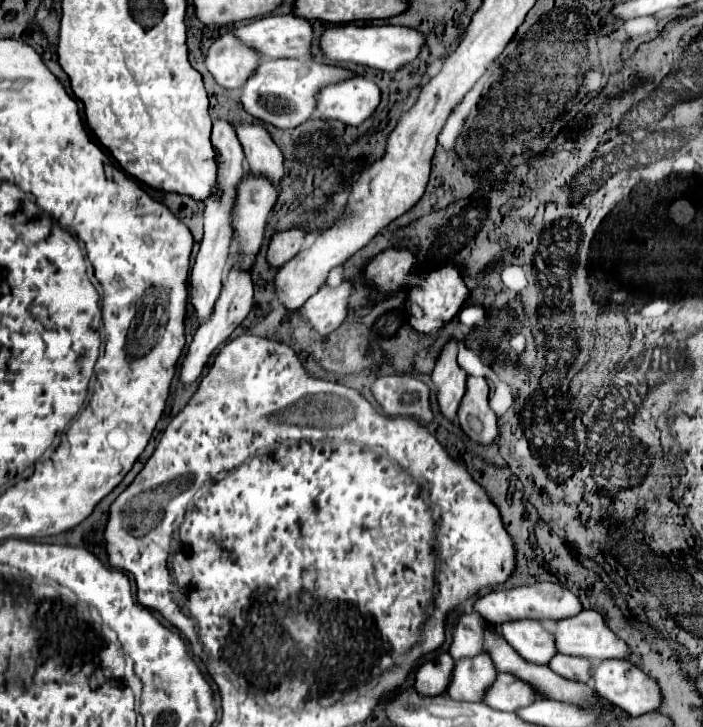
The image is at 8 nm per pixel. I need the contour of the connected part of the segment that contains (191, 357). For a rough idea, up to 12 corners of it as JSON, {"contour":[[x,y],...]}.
{"contour":[[238,263],[198,327],[180,381],[194,383],[210,353],[252,309],[250,269]]}

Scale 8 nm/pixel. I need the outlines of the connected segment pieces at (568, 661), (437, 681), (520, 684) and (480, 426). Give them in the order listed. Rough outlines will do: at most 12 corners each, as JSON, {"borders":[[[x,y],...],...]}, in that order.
{"borders":[[[558,653],[550,665],[564,679],[590,683],[592,661]],[[448,653],[420,665],[414,687],[426,697],[444,695],[454,659]],[[498,673],[484,703],[518,711],[544,699],[534,685]],[[468,377],[460,427],[478,443],[498,437],[484,377]]]}

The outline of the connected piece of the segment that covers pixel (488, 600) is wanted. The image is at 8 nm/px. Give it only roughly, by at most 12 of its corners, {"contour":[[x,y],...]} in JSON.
{"contour":[[556,583],[492,591],[474,609],[492,625],[582,611]]}

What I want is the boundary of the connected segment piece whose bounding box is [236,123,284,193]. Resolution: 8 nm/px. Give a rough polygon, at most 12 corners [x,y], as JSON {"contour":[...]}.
{"contour":[[236,123],[248,173],[280,193],[282,153],[262,125]]}

